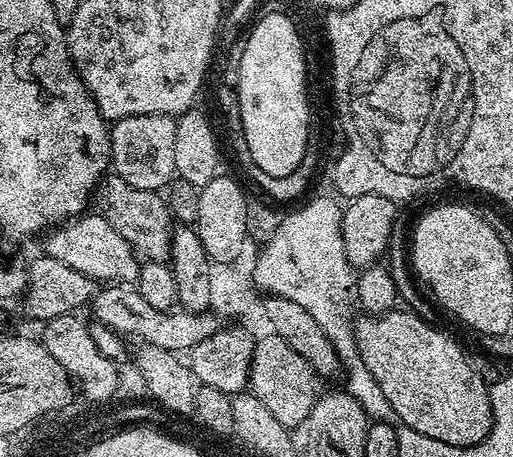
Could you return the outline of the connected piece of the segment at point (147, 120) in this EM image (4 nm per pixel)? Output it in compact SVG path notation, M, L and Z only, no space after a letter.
M131 115L112 122L109 131L109 159L116 176L145 191L161 191L174 180L175 127L177 117L167 115Z

